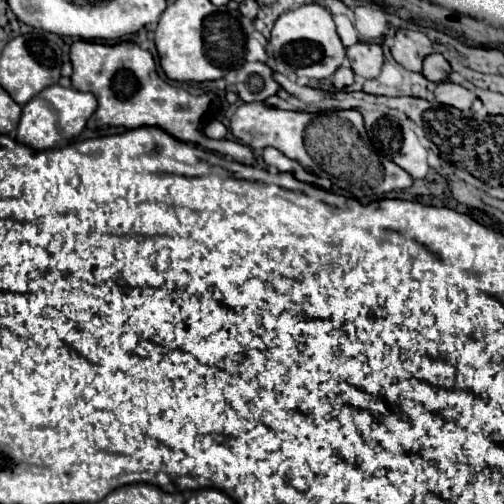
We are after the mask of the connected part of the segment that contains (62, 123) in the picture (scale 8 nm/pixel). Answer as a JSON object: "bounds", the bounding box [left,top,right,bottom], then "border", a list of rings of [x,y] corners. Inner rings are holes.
{"bounds":[16,84,96,150],"border":[[[60,84],[48,86],[36,98],[22,106],[22,118],[16,132],[16,142],[34,150],[48,150],[74,140],[86,126],[86,120],[96,110],[96,96],[74,88],[62,88]]]}

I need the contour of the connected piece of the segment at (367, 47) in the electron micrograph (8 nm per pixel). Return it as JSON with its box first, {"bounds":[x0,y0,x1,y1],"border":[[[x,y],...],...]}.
{"bounds":[348,42,384,78],"border":[[[356,42],[354,46],[348,48],[348,60],[352,64],[354,74],[362,78],[378,78],[384,62],[384,54],[378,44]]]}

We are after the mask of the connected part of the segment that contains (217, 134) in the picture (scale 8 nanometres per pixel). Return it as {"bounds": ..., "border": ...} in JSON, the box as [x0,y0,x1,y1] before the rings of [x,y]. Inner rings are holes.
{"bounds":[204,120,226,140],"border":[[[212,120],[208,126],[206,126],[206,130],[204,130],[204,134],[208,136],[208,138],[214,138],[214,140],[222,140],[224,136],[226,136],[226,126],[220,122],[220,120]]]}

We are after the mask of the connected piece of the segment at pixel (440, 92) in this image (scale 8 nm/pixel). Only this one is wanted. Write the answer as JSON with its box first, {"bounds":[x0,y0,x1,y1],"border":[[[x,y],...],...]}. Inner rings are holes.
{"bounds":[436,82,476,112],"border":[[[440,82],[436,88],[436,100],[444,106],[454,106],[462,112],[468,112],[476,96],[464,86],[458,86],[454,82]]]}

